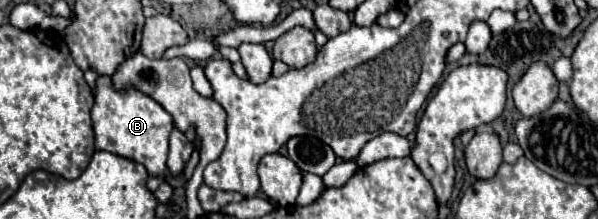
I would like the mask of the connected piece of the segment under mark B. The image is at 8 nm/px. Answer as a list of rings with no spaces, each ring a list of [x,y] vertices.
[[[100,75],[96,79],[96,89],[94,89],[92,123],[96,135],[96,149],[110,151],[128,157],[132,161],[138,161],[148,169],[150,175],[166,173],[166,155],[168,155],[168,137],[172,131],[172,117],[152,97],[140,93],[134,87],[116,91],[112,85],[112,77]]]

